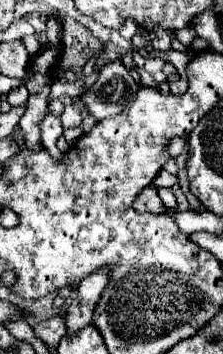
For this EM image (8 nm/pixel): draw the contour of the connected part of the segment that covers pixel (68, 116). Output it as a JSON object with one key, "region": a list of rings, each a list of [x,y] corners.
{"region":[[[66,106],[64,112],[60,114],[62,118],[62,126],[64,128],[72,128],[72,126],[80,126],[82,124],[82,112],[76,106]]]}

